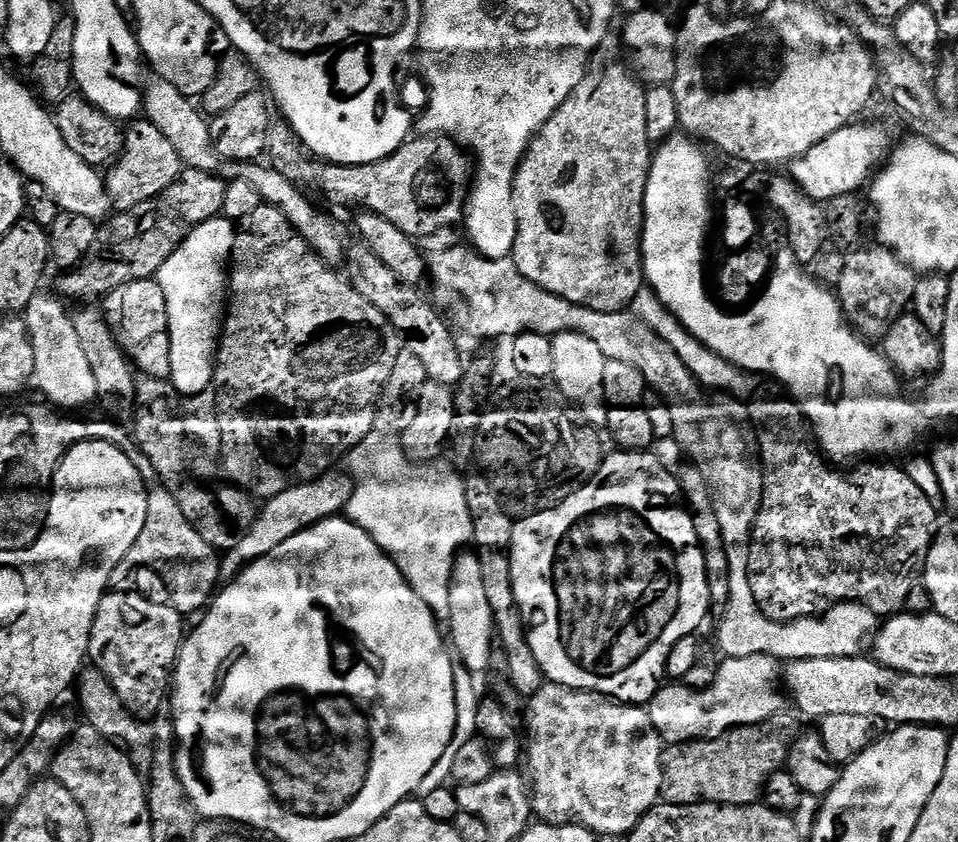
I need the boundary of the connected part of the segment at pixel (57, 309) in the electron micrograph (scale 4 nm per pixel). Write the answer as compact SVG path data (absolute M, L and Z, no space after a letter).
M38 294L34 298L30 298L30 302L28 303L27 308L24 309L22 313L22 319L26 327L28 327L28 335L32 341L32 345L34 346L34 370L32 371L34 377L34 384L37 384L40 387L40 392L45 401L51 402L57 409L60 410L76 410L72 408L84 408L88 403L95 401L96 390L95 390L95 382L93 371L90 370L90 363L86 358L85 351L82 350L81 343L78 342L78 335L76 330L74 330L74 322L72 321L72 317L70 315L69 310L64 309L66 307L65 301L61 299L59 295L51 294L52 296L44 296L44 294Z

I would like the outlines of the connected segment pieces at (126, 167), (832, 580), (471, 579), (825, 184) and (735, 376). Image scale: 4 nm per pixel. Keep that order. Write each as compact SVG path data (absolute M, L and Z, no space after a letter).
M146 118L131 121L124 132L124 151L116 157L106 172L106 187L111 207L123 210L130 206L153 203L157 198L163 197L164 191L176 181L181 167L178 150L170 146L158 126L154 126Z
M764 396L761 400L753 399L748 404L748 418L752 421L754 444L758 449L758 459L764 474L764 493L760 499L760 509L756 515L756 521L752 527L752 540L748 543L748 583L752 586L757 608L760 609L763 616L777 620L779 624L786 624L790 620L805 620L807 616L817 617L828 611L829 602L855 602L874 610L874 614L881 618L903 613L906 597L910 595L910 590L914 590L914 586L921 579L924 564L928 561L928 555L932 549L932 543L936 541L938 510L932 504L932 500L926 498L926 494L922 494L922 490L918 490L918 486L914 486L914 482L910 482L907 471L903 467L895 468L892 464L880 464L884 462L864 462L868 464L861 463L856 466L861 466L861 468L856 468L853 472L846 473L845 476L840 472L835 472L832 468L827 468L827 466L832 466L826 463L825 457L820 454L812 456L811 450L807 448L808 440L810 444L810 425L804 419L799 404L791 398L781 396Z
M465 550L456 557L450 578L450 614L446 624L452 627L450 644L457 661L473 674L487 673L492 666L494 629L492 611L486 598L486 585L482 579L482 562L475 551Z
M853 122L846 125L845 128L840 128L834 134L822 138L822 142L810 146L810 150L806 150L806 154L802 154L796 160L791 161L790 175L793 182L812 200L827 202L830 198L838 198L842 194L859 193L861 191L860 187L863 184L865 187L865 184L871 181L877 169L887 161L890 155L887 130L880 124L860 123Z
M647 286L641 288L640 293L632 299L630 308L642 322L646 322L650 326L654 334L670 344L670 348L674 350L675 354L678 354L678 357L680 357L697 385L703 386L705 384L706 387L710 388L708 390L715 390L717 393L727 394L735 398L748 398L753 395L751 392L755 390L756 384L752 380L755 379L749 373L743 372L738 366L726 362L721 356L710 351L702 342L695 340L681 326L678 318L674 318L674 314L670 314L670 310L660 303L660 299L656 297L655 292L651 288Z

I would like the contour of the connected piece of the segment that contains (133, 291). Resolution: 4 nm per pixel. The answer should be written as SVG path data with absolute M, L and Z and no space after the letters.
M135 280L118 286L102 301L102 313L109 330L116 336L121 351L134 365L137 373L168 380L170 370L170 326L166 314L166 294L155 280Z

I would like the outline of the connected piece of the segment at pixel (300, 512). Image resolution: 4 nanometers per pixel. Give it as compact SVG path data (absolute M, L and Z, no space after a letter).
M329 470L322 476L315 476L312 480L290 486L282 490L282 494L263 501L262 507L256 513L256 521L250 526L246 535L240 539L238 546L227 549L223 553L220 562L221 581L235 580L249 564L278 550L278 546L282 546L286 538L294 538L294 534L323 520L339 517L348 507L353 483L347 471L336 471Z

